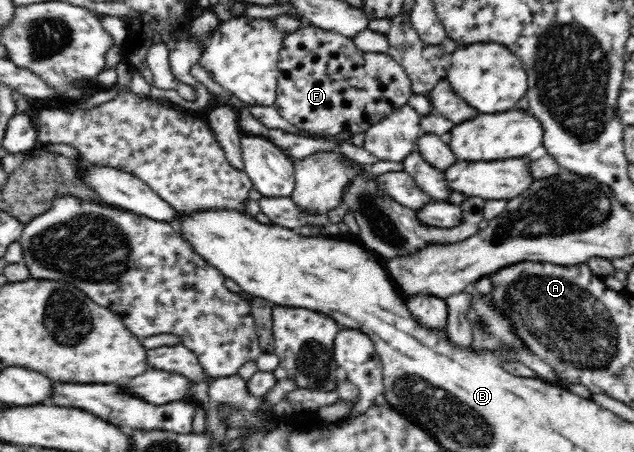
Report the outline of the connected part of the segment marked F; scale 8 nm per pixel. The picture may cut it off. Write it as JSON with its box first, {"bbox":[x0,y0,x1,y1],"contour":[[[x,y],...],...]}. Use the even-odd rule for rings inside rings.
{"bbox":[273,24,413,137],"contour":[[[309,24],[284,36],[278,74],[277,96],[273,106],[282,118],[298,130],[321,137],[366,133],[370,127],[408,104],[413,94],[411,79],[392,57],[384,53],[361,51],[357,39]]]}

